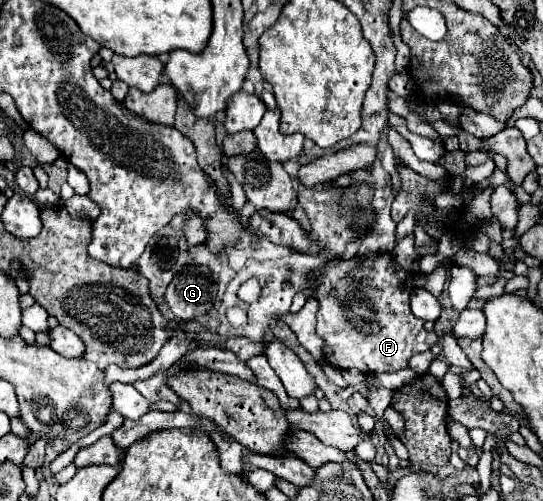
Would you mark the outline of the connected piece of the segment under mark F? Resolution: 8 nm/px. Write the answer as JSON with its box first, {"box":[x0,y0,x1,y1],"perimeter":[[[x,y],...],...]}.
{"box":[309,253,439,375],"perimeter":[[[391,253],[383,255],[355,255],[351,259],[335,259],[333,265],[325,263],[319,265],[315,271],[311,271],[309,281],[317,287],[315,299],[319,301],[317,311],[317,335],[323,339],[323,355],[325,361],[339,369],[359,369],[363,375],[371,373],[383,373],[383,371],[399,371],[409,367],[409,359],[421,351],[429,351],[431,345],[439,341],[439,337],[433,331],[425,331],[423,321],[417,319],[411,313],[409,307],[409,289],[405,285],[405,279],[411,277],[409,271],[405,271]]]}

